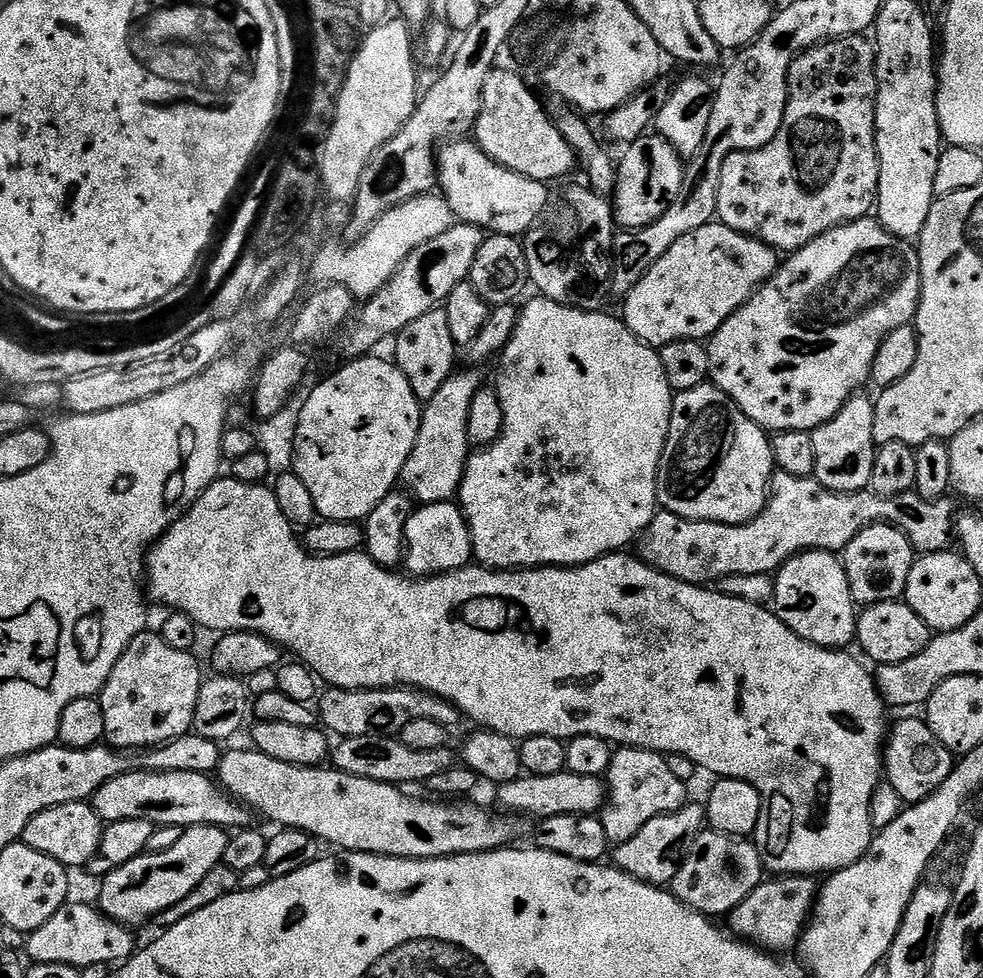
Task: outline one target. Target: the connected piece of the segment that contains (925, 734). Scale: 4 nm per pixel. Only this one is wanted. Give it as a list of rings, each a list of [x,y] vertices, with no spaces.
[[[923,719],[900,720],[891,725],[884,745],[884,776],[886,783],[894,786],[905,805],[917,804],[934,794],[954,767],[954,754],[934,738],[930,726]]]

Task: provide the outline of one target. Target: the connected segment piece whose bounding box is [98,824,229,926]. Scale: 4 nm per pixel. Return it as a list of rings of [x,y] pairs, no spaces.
[[[196,824],[183,829],[178,842],[174,842],[170,850],[148,852],[118,866],[118,870],[99,881],[100,911],[119,924],[135,926],[147,920],[149,923],[162,914],[162,910],[170,910],[170,906],[182,902],[182,898],[186,898],[186,894],[190,894],[190,890],[194,890],[194,886],[198,886],[198,882],[202,882],[210,870],[224,863],[228,837],[229,833],[218,826]]]

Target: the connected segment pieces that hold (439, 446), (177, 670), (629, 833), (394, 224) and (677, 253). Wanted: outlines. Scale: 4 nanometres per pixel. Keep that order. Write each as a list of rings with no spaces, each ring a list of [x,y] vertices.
[[[457,370],[452,377],[423,405],[420,429],[410,458],[400,475],[403,487],[417,505],[447,504],[457,499],[460,483],[468,465],[470,445],[466,434],[466,422],[470,422],[470,402],[482,387],[479,371]]]
[[[145,630],[126,646],[122,658],[118,658],[118,666],[110,670],[110,678],[98,697],[102,706],[102,718],[106,718],[104,740],[117,750],[140,748],[147,750],[179,736],[187,736],[193,731],[192,719],[198,706],[198,690],[202,683],[200,664],[195,655],[186,650],[174,650],[174,646],[166,646],[166,642],[155,631]]]
[[[621,747],[613,751],[612,761],[606,773],[606,799],[598,815],[606,829],[609,845],[630,842],[646,822],[662,814],[676,812],[689,803],[689,785],[682,783],[670,770],[667,759],[661,753],[645,748]]]
[[[443,195],[416,196],[382,214],[380,221],[356,244],[339,246],[340,248],[321,247],[316,255],[311,257],[311,275],[313,272],[320,279],[321,285],[341,284],[357,298],[370,297],[382,290],[386,282],[390,282],[398,266],[402,266],[404,259],[415,248],[422,246],[422,242],[430,242],[430,238],[438,238],[438,234],[446,234],[446,230],[450,230],[453,223],[452,211]]]
[[[719,222],[702,226],[698,230],[690,230],[686,238],[678,238],[650,270],[630,290],[630,294],[623,297],[624,325],[638,337],[643,344],[649,344],[654,349],[662,349],[670,342],[679,340],[707,341],[744,303],[753,296],[764,283],[776,273],[778,267],[778,253],[775,248],[755,240],[752,236],[743,236],[738,230],[730,230]]]

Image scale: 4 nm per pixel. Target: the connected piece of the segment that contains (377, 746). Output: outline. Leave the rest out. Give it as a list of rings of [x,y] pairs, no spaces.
[[[363,736],[362,738],[343,738],[340,744],[331,749],[331,767],[346,774],[354,774],[358,778],[370,778],[374,782],[383,784],[423,785],[430,778],[442,774],[442,770],[457,767],[458,756],[451,752],[451,747],[445,746],[438,750],[410,750],[394,736]]]

